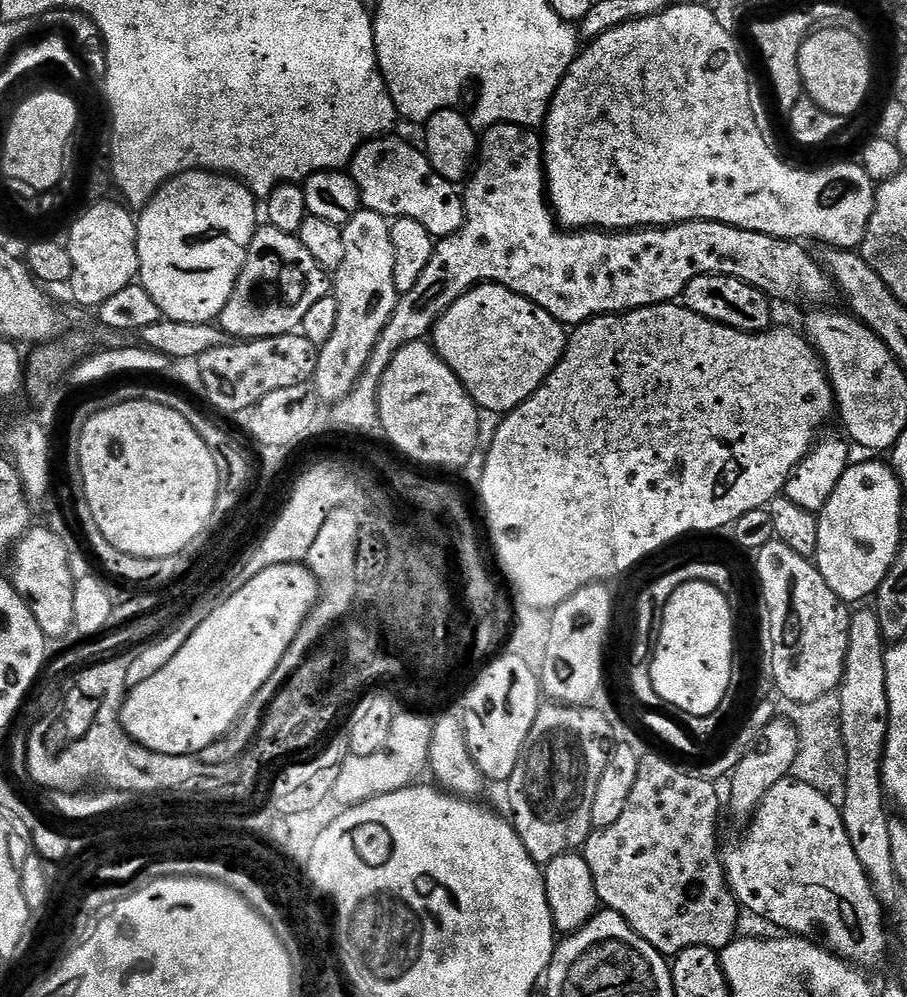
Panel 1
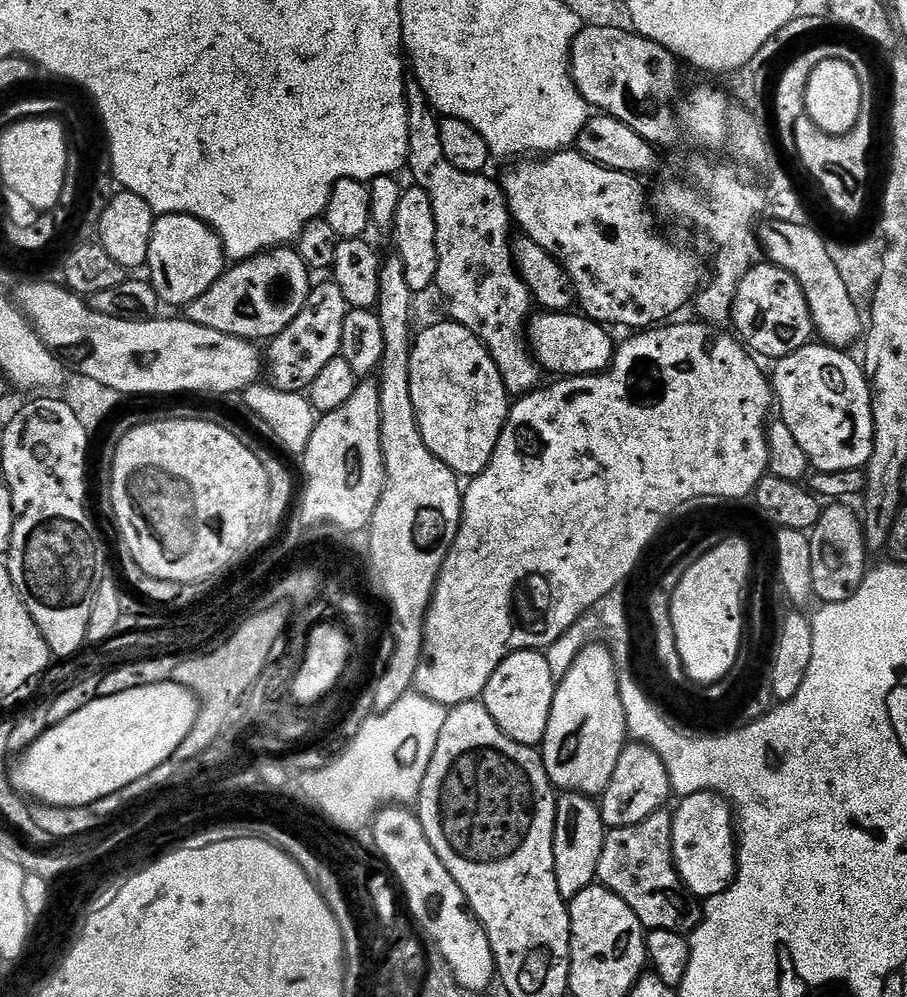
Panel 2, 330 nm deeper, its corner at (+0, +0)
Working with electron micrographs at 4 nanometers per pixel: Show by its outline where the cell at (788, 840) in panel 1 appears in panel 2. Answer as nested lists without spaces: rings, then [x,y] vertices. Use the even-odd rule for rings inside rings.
[[[699,792],[683,797],[680,805],[672,812],[672,860],[680,875],[680,880],[693,897],[701,901],[714,894],[725,892],[736,877],[736,853],[738,851],[738,829],[734,823],[734,809],[727,799],[714,792]]]

